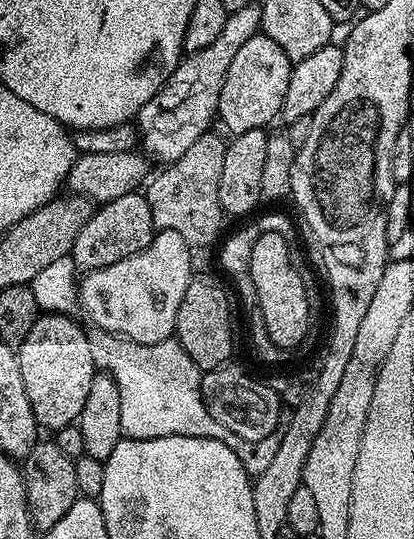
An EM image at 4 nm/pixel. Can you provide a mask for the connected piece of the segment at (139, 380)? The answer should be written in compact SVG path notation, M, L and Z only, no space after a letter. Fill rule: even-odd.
M95 330L90 333L93 362L120 390L121 430L128 440L152 440L162 436L192 436L225 442L245 466L247 475L254 478L265 474L281 447L282 431L276 430L269 438L249 442L221 426L203 401L201 370L185 354L178 339L172 338L156 344L138 344L116 336L114 332Z

